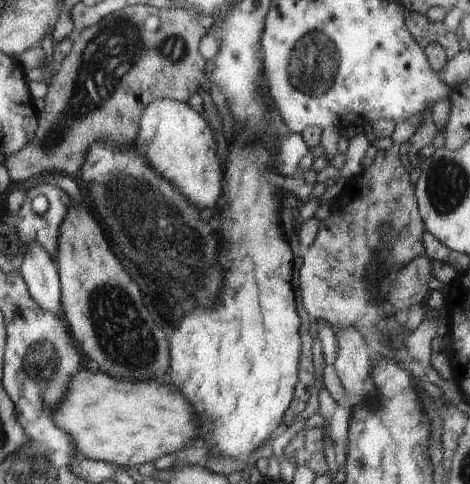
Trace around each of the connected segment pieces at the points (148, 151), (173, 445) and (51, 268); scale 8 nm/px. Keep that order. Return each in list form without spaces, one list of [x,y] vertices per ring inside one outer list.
[[[161,99],[152,102],[143,113],[135,147],[164,179],[170,181],[194,206],[210,208],[223,194],[225,159],[228,149],[220,148],[205,118],[186,102]]]
[[[80,370],[72,376],[68,390],[60,402],[60,410],[56,410],[55,422],[56,426],[72,434],[76,454],[90,460],[118,464],[123,468],[140,466],[168,452],[176,452],[184,446],[186,440],[198,436],[198,428],[192,422],[188,402],[184,402],[184,398],[180,398],[180,394],[176,394],[174,390],[158,382],[118,382],[106,374],[92,374],[88,370]]]
[[[33,243],[26,249],[19,274],[27,284],[32,298],[40,304],[42,310],[61,313],[61,285],[58,264],[41,245]]]

